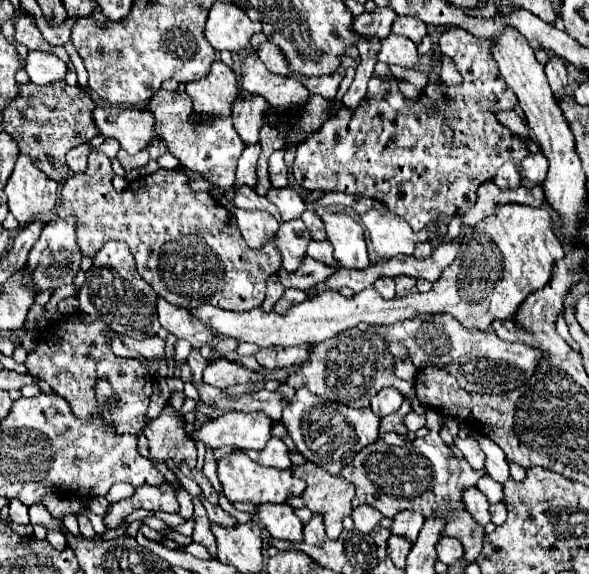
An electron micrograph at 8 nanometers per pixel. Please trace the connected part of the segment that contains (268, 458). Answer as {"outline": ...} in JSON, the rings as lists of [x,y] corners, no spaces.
{"outline":[[[275,436],[267,442],[267,446],[263,450],[259,450],[259,452],[247,450],[245,454],[261,466],[271,466],[271,468],[279,468],[279,470],[287,470],[293,466],[289,460],[289,448],[285,446],[285,442],[281,438],[275,438]]]}

